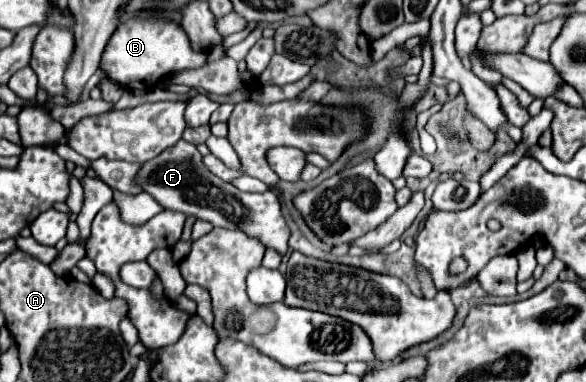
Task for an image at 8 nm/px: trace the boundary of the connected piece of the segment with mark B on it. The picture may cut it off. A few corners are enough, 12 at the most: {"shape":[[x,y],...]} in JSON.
{"shape":[[122,18],[100,70],[126,90],[200,68],[180,24]]}

